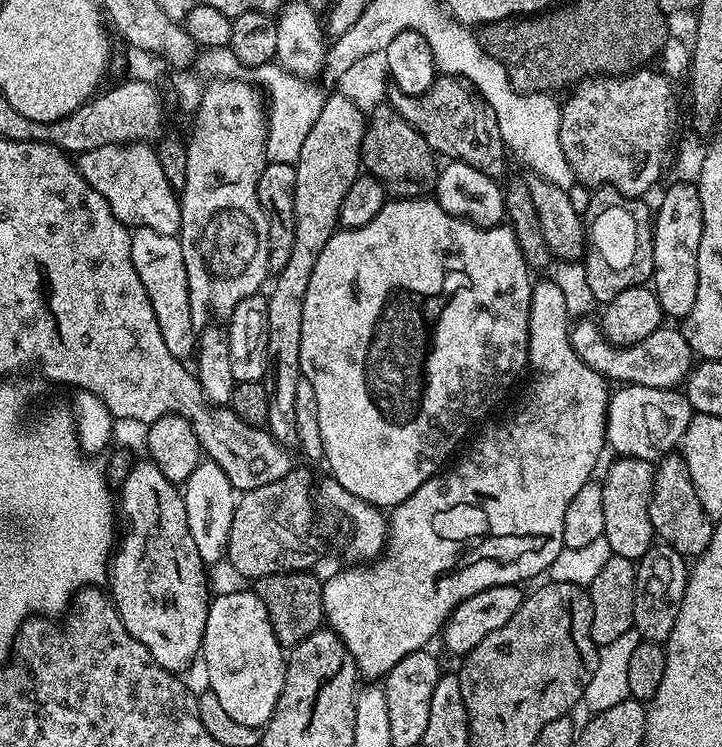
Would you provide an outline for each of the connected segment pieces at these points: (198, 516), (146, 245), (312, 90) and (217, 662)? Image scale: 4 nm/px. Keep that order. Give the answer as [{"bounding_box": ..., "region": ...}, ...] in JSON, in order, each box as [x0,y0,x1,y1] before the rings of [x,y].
[{"bounding_box":[182,459,238,566],"region":[[[201,459],[200,465],[186,478],[182,485],[184,505],[186,506],[186,526],[190,526],[190,535],[194,537],[194,546],[198,546],[198,554],[206,566],[212,566],[225,559],[228,539],[230,538],[230,522],[234,522],[234,510],[238,493],[232,487],[230,478],[222,472],[222,466],[213,460]]]},{"bounding_box":[130,228,198,361],"region":[[[137,228],[132,232],[130,254],[134,270],[138,278],[142,278],[142,286],[146,286],[150,306],[154,306],[154,314],[158,318],[158,326],[162,330],[162,338],[166,338],[170,354],[174,354],[176,360],[187,361],[197,347],[198,332],[192,327],[186,262],[182,262],[182,246],[179,239],[170,234],[158,234],[158,230]]]},{"bounding_box":[254,62,325,166],"region":[[[273,62],[263,64],[255,69],[254,80],[257,85],[262,86],[263,95],[266,97],[266,115],[268,118],[268,137],[266,138],[266,154],[269,164],[291,164],[295,166],[298,162],[298,154],[302,154],[302,142],[306,142],[306,134],[310,134],[310,126],[314,126],[314,118],[322,114],[324,105],[325,89],[319,88],[318,83],[311,79],[296,77],[288,73],[286,69]]]},{"bounding_box":[203,590,288,729],"region":[[[254,590],[224,592],[221,596],[211,597],[206,614],[203,660],[204,672],[208,675],[207,687],[214,694],[218,694],[218,703],[226,709],[226,714],[230,714],[234,722],[242,722],[242,726],[263,729],[274,714],[274,706],[278,706],[278,698],[284,689],[284,675],[288,666],[285,645],[278,642],[274,634],[274,626],[270,626],[270,614],[262,598],[258,598]]]}]

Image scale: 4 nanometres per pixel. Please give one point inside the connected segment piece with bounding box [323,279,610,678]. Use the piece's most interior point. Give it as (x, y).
(496, 518)

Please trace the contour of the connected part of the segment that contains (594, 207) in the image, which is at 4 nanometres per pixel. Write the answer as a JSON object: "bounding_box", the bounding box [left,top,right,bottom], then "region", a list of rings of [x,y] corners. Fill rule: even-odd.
{"bounding_box":[582,186,654,305],"region":[[[600,186],[593,191],[590,206],[582,214],[586,225],[586,251],[582,257],[584,280],[597,305],[606,305],[618,298],[622,290],[639,288],[652,279],[654,212],[644,202],[635,196],[623,196],[617,188]]]}

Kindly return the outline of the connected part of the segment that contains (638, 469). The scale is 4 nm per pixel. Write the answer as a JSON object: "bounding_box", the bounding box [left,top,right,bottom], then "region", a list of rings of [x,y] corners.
{"bounding_box":[600,456,656,562],"region":[[[621,456],[613,461],[600,484],[604,517],[603,535],[610,544],[612,555],[638,562],[652,549],[654,543],[650,522],[650,494],[654,490],[656,470],[651,460]]]}

